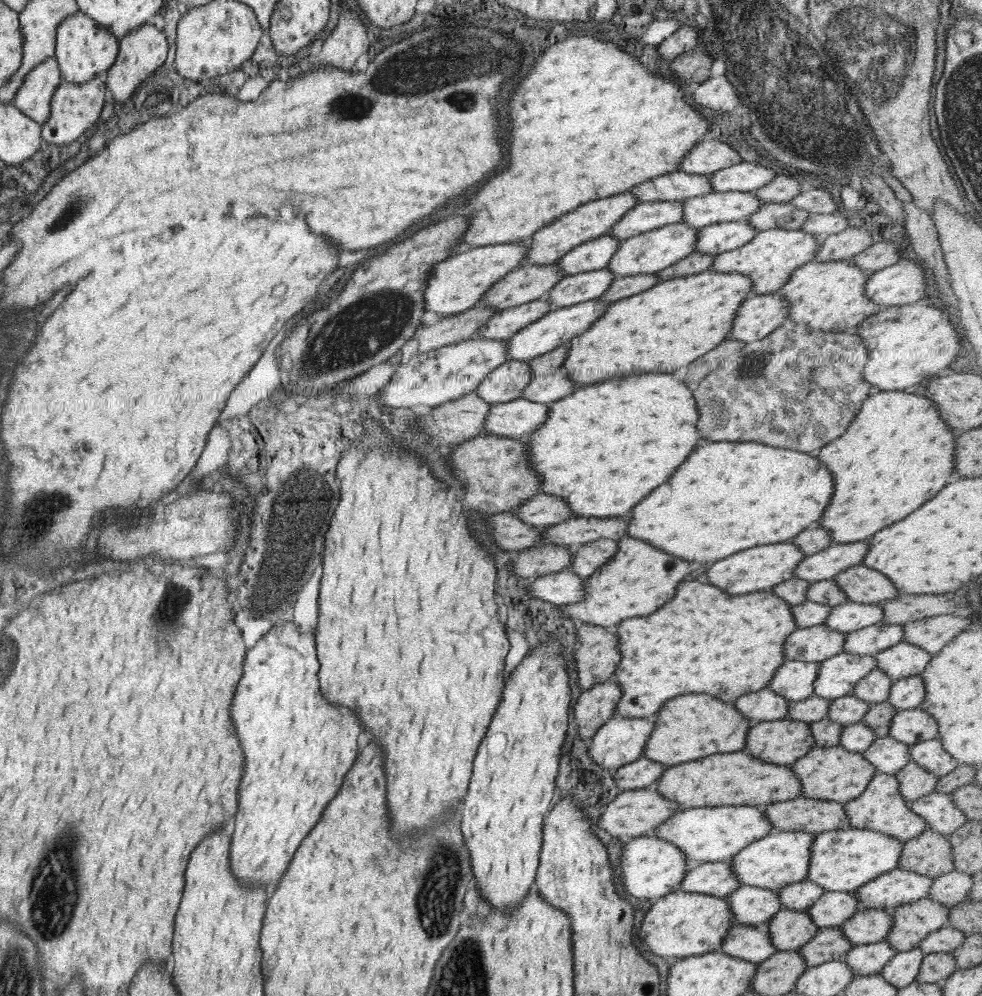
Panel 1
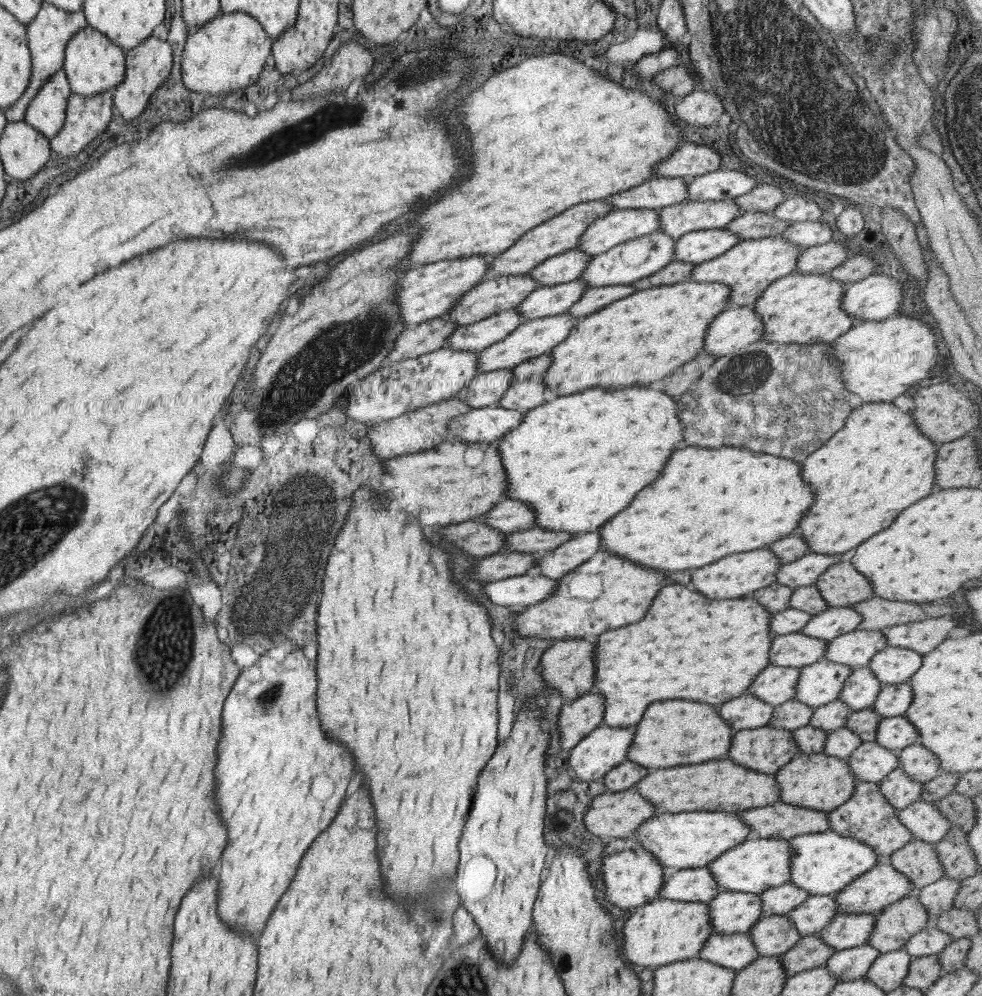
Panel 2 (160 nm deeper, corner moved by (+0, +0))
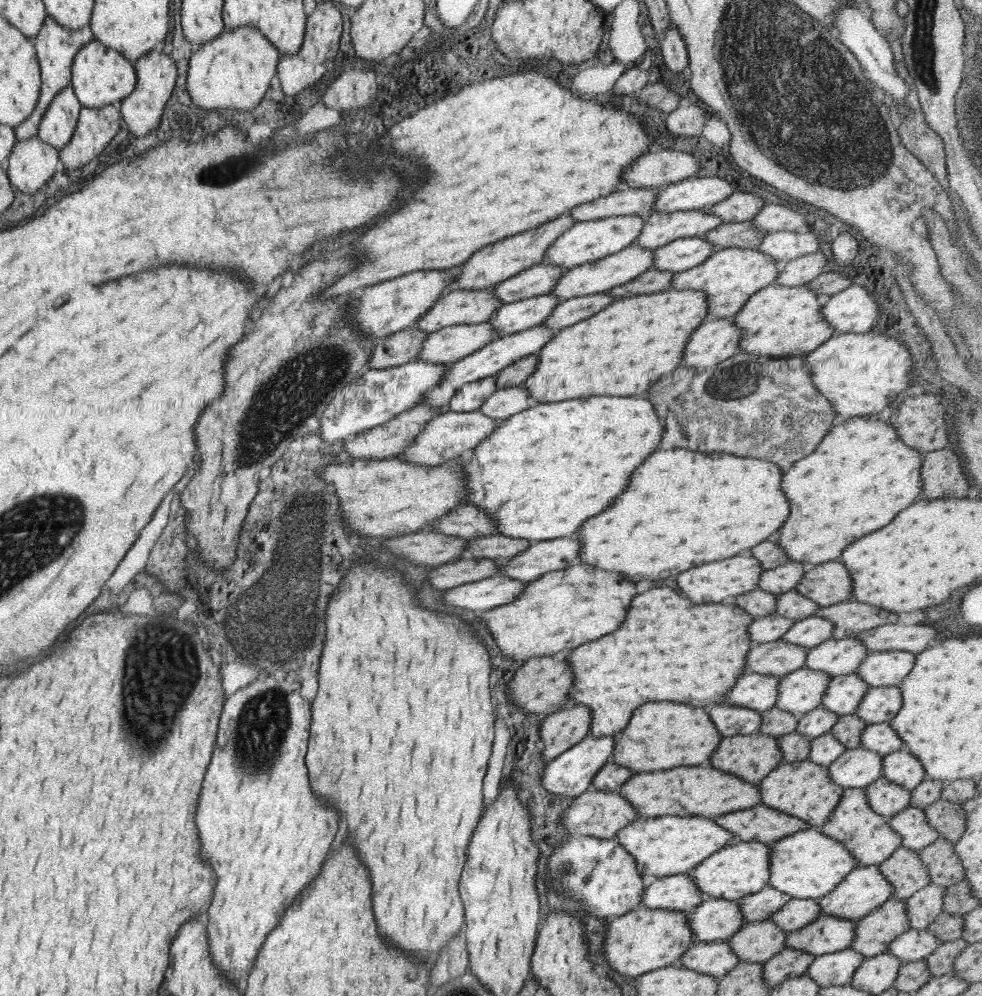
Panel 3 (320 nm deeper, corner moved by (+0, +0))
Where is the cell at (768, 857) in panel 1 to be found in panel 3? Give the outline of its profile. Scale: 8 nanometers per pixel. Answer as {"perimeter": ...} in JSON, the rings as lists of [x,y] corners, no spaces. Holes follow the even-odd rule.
{"perimeter":[[[732,841],[698,862],[688,874],[704,898],[721,898],[737,901],[742,896],[753,894],[767,887],[769,880],[770,847],[767,843]]]}

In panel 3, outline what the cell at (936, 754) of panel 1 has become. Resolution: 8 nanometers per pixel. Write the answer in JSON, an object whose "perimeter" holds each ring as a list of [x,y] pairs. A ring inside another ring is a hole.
{"perimeter":[[[904,748],[882,756],[881,774],[889,782],[909,791],[925,779],[918,758]]]}

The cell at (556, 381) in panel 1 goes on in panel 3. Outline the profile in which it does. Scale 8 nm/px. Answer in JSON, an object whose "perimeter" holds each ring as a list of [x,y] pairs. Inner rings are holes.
{"perimeter":[[[523,386],[496,388],[485,399],[485,402],[479,406],[478,411],[500,422],[511,415],[525,410],[528,407],[527,397],[529,396]]]}

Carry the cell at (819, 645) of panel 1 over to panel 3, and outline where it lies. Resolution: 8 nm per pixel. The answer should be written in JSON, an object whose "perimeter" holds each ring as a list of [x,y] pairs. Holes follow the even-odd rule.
{"perimeter":[[[780,638],[773,642],[754,644],[747,651],[744,670],[782,677],[802,666],[808,650]]]}

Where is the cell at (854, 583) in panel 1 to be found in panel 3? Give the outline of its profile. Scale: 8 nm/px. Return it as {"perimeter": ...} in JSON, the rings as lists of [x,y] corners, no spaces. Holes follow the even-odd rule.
{"perimeter":[[[835,560],[809,567],[793,589],[819,607],[828,607],[851,600],[852,588],[849,572]]]}

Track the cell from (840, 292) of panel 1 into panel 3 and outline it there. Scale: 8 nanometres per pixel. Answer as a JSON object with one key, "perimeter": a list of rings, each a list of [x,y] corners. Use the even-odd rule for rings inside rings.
{"perimeter":[[[775,282],[754,292],[732,317],[740,330],[738,350],[744,354],[789,358],[815,350],[834,334],[834,330],[820,316],[824,297],[809,290],[806,285],[781,286]]]}

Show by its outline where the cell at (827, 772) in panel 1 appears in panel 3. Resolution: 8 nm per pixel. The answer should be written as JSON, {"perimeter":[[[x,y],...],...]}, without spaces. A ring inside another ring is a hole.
{"perimeter":[[[807,759],[779,764],[771,772],[768,772],[756,787],[760,794],[759,804],[794,816],[807,822],[809,828],[817,829],[831,814],[839,802],[843,790],[828,777],[826,766],[815,764]]]}

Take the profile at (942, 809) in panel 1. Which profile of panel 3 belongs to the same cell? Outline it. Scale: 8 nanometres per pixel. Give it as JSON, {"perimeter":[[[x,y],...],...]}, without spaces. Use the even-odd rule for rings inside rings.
{"perimeter":[[[905,807],[887,818],[888,825],[900,836],[900,846],[920,851],[937,837],[937,831],[926,821],[921,808]]]}

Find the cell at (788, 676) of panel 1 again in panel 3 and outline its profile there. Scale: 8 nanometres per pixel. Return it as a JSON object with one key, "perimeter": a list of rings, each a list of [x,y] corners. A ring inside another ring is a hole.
{"perimeter":[[[745,672],[724,694],[723,703],[743,707],[759,713],[775,705],[779,676]]]}

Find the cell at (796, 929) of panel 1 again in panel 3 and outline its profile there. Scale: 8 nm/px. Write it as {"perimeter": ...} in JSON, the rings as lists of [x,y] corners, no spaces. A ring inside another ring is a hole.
{"perimeter":[[[771,920],[745,922],[742,928],[731,935],[725,943],[741,963],[769,960],[785,949],[787,933]]]}

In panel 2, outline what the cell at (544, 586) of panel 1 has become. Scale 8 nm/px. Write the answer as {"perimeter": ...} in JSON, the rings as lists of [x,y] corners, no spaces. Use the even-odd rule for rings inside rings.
{"perimeter":[[[532,571],[525,575],[486,582],[480,591],[493,604],[524,608],[550,597],[555,587],[556,580]]]}

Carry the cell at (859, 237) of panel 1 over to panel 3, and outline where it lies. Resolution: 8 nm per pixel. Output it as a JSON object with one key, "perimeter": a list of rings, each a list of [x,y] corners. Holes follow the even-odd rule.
{"perimeter":[[[819,251],[799,256],[784,263],[779,268],[774,282],[781,286],[801,286],[821,274],[826,259]]]}

